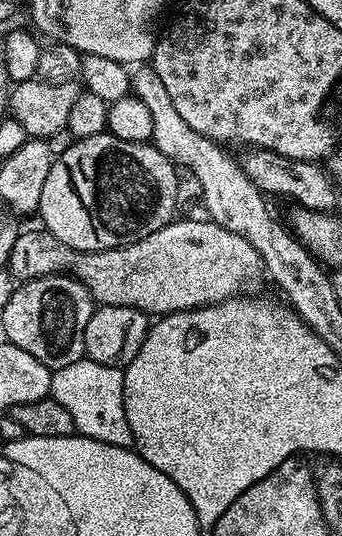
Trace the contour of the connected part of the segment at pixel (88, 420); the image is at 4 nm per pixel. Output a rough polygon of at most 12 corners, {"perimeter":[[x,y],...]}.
{"perimeter":[[89,358],[51,372],[78,434],[131,447],[123,373]]}

